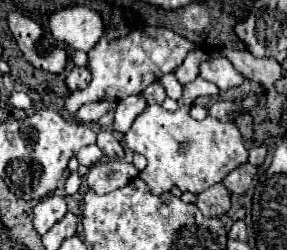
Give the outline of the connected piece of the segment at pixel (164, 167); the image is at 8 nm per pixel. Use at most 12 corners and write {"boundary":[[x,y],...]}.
{"boundary":[[198,77],[174,113],[148,103],[124,135],[152,193],[196,195],[246,163],[234,123],[190,117]]}

